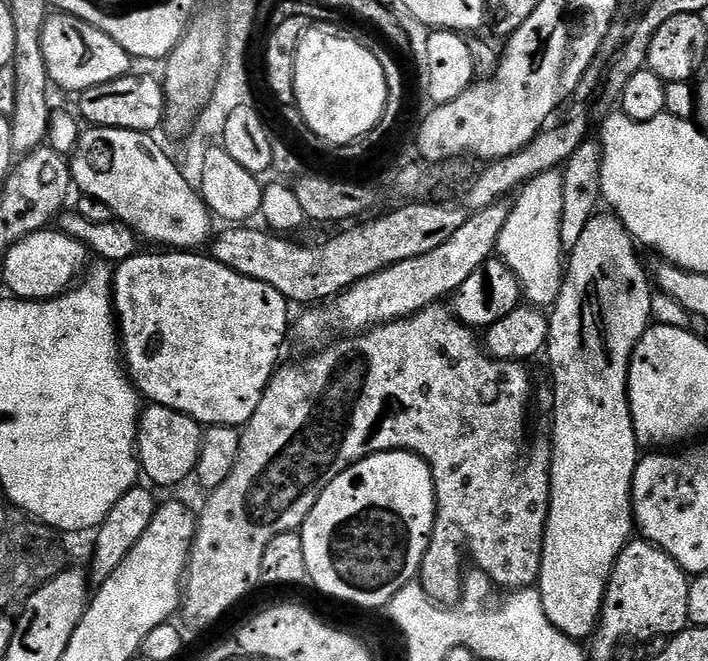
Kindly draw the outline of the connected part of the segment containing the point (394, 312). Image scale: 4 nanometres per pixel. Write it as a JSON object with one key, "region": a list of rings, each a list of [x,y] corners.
{"region":[[[504,202],[486,206],[486,210],[471,213],[468,220],[447,242],[442,242],[438,250],[422,254],[422,258],[410,258],[410,262],[398,262],[354,286],[333,296],[319,306],[309,307],[294,320],[294,340],[305,344],[308,350],[316,350],[327,345],[333,338],[345,334],[363,332],[377,324],[389,324],[392,320],[404,320],[424,308],[443,301],[443,296],[451,297],[482,266],[493,259],[498,234],[506,226],[509,205]]]}

